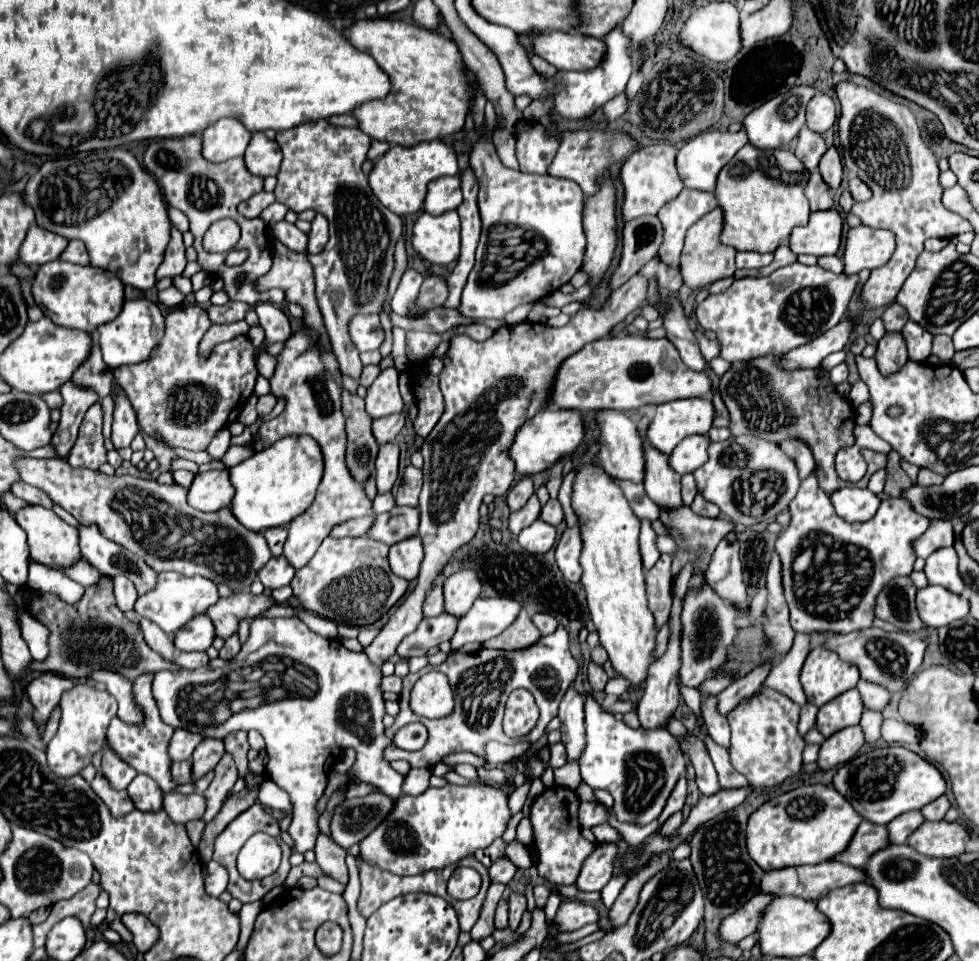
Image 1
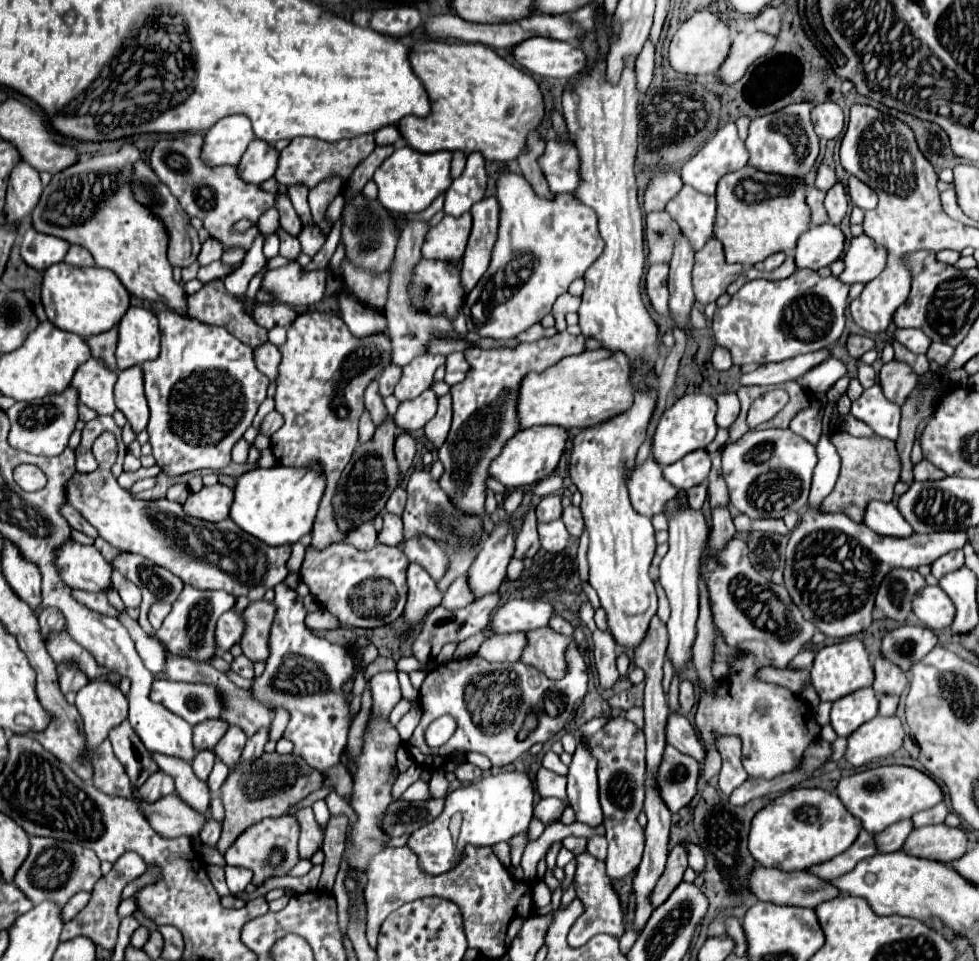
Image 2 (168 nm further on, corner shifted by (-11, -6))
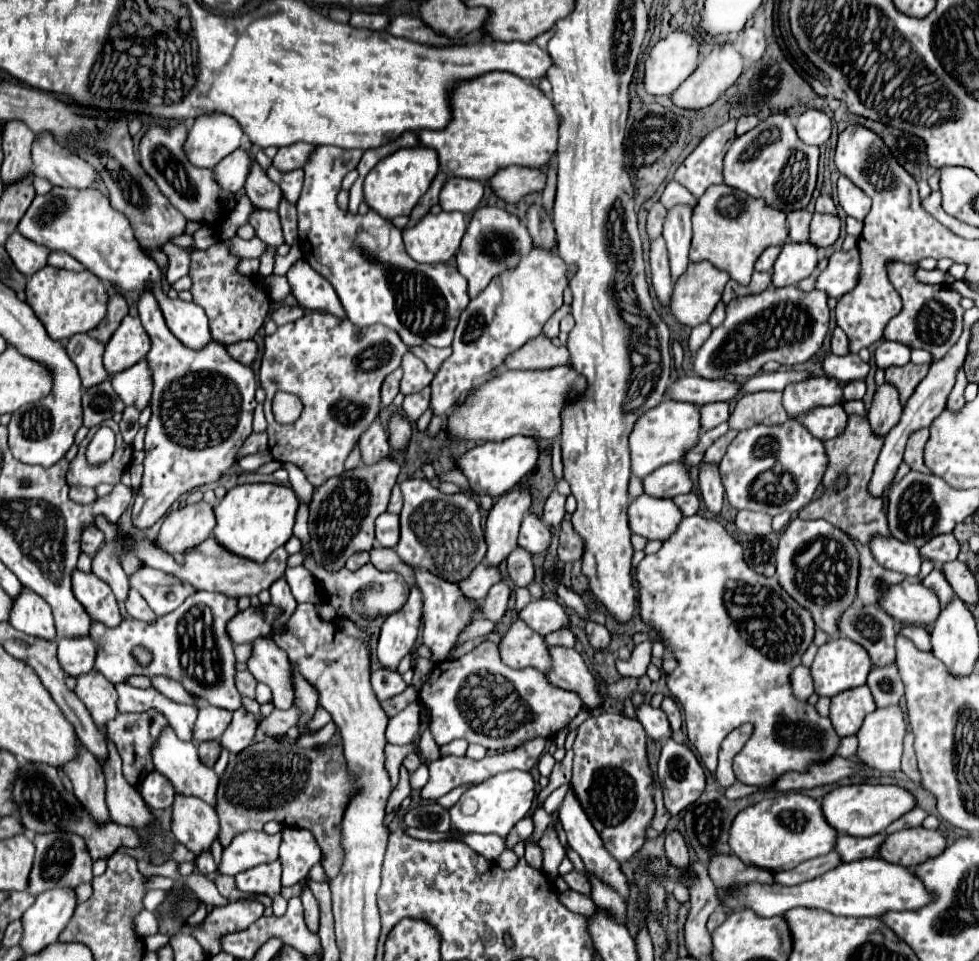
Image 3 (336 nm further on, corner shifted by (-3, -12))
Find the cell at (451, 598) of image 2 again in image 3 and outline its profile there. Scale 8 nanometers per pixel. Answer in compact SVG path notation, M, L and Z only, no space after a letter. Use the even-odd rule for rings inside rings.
M481 563L471 571L471 577L467 577L467 581L459 581L457 585L459 585L463 597L479 601L487 595L491 585L495 585L499 579L501 579L499 569L493 569L493 567L487 567L485 563Z

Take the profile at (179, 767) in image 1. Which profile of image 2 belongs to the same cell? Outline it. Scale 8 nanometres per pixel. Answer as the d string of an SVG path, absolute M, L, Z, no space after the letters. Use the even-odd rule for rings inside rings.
M211 749L199 751L199 753L197 753L197 757L195 757L195 761L193 761L193 771L195 771L195 775L197 775L199 779L207 781L209 773L211 773L211 769L213 769L215 759L217 759L217 757L215 757L215 753L213 753Z

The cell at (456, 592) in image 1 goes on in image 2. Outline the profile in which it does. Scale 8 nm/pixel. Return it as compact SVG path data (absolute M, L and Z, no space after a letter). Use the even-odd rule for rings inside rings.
M499 521L489 537L483 539L481 549L469 569L469 583L475 597L483 597L489 591L497 591L505 579L507 565L515 551L515 529L509 521Z

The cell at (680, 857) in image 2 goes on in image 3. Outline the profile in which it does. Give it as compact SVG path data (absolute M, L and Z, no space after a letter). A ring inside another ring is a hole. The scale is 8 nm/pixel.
M673 831L667 835L665 851L667 851L667 861L671 861L671 865L675 865L677 869L687 869L687 865L691 863L689 853L687 853L687 845L685 845L683 835L679 831Z

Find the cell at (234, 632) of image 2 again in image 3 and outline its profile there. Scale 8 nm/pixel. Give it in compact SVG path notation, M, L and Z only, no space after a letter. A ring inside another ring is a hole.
M271 605L261 607L257 611L253 607L249 607L249 609L237 613L227 623L227 635L231 637L231 643L235 643L235 645L251 643L257 637L271 633L271 625L275 623L277 615L279 615L279 611Z

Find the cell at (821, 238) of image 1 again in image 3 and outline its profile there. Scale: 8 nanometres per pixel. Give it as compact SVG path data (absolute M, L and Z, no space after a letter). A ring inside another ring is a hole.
M787 241L775 261L773 267L773 285L785 287L785 285L795 285L801 279L809 277L819 263L819 249L811 245L809 241L805 243L793 243Z

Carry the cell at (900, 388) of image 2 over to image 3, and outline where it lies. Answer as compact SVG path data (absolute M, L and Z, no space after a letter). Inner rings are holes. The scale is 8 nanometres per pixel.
M883 383L875 391L867 421L873 427L875 435L885 437L889 429L899 421L899 417L901 417L901 401L897 389L891 383Z

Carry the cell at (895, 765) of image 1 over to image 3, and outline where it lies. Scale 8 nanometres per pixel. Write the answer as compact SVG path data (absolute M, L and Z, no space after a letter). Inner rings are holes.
M841 785L833 791L829 791L823 797L823 815L843 835L853 837L871 837L877 833L883 833L887 825L903 817L903 813L909 813L917 805L911 791L899 787L899 785Z

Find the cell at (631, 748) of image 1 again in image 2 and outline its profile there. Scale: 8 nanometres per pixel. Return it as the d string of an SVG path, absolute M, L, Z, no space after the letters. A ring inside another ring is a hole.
M667 745L663 763L659 767L659 783L663 791L663 801L673 813L683 809L697 793L701 765L691 755Z

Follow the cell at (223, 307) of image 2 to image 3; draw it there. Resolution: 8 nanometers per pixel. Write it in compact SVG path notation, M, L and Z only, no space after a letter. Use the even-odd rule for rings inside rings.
M215 243L205 251L191 253L189 277L193 279L193 303L205 309L209 317L211 337L223 345L233 345L241 339L253 339L253 335L259 331L265 317L269 315L269 295L257 289L251 277L241 277L235 273L237 261L239 259L231 257L223 243Z

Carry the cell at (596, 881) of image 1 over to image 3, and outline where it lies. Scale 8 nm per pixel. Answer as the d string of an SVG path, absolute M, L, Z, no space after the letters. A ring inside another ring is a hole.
M599 713L589 717L577 729L577 739L573 743L573 779L571 787L581 801L587 817L601 835L607 851L615 857L619 865L627 863L645 843L645 827L653 819L653 773L647 761L647 735L637 719L627 719L619 713Z

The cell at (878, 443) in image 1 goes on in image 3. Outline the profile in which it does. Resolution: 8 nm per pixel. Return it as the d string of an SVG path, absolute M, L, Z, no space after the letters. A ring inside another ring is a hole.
M841 405L815 409L801 421L809 429L809 433L821 441L833 439L835 435L841 435L847 429L847 413Z

